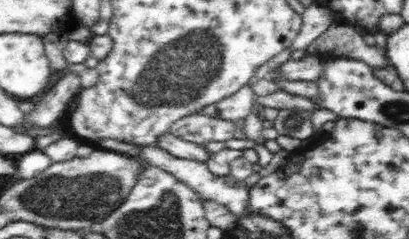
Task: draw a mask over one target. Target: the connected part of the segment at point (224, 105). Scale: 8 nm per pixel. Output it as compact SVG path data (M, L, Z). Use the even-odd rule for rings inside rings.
M244 86L238 90L236 94L222 98L216 104L210 104L206 108L202 108L200 112L203 115L208 115L220 120L234 121L244 120L246 116L252 113L252 106L254 106L255 94L251 86Z

